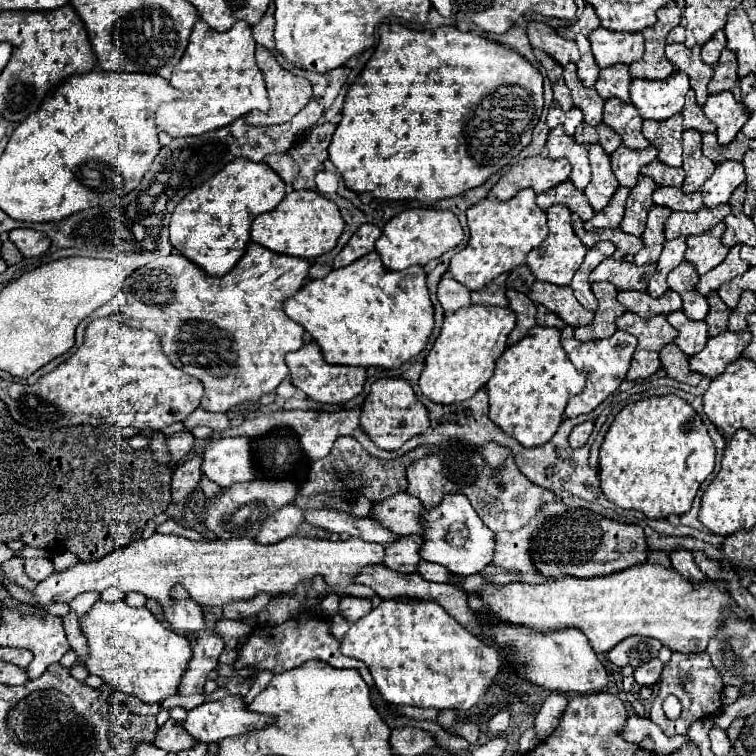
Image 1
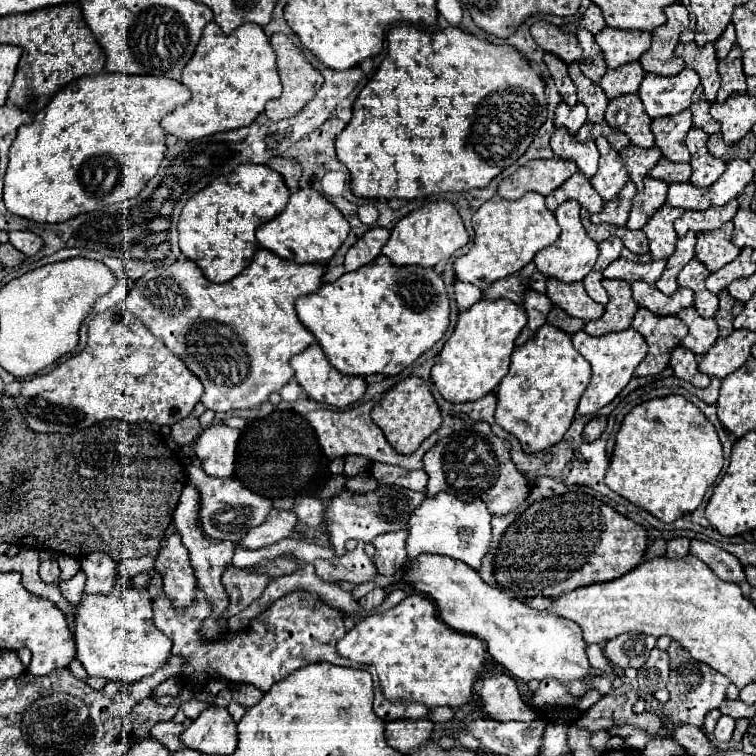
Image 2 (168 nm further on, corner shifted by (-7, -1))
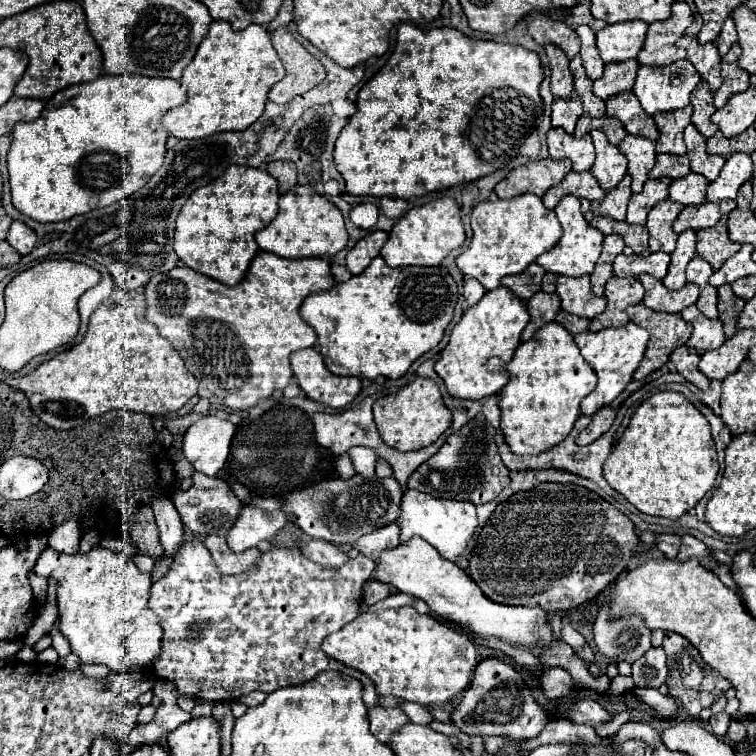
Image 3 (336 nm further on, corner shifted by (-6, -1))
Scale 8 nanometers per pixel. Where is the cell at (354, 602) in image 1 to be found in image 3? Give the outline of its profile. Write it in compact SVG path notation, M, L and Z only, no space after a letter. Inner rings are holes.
M368 580L368 582L364 584L364 596L362 596L364 604L372 606L372 604L376 604L376 602L388 598L388 596L390 596L390 588L388 588L386 584L380 584L380 582L376 582L376 580Z

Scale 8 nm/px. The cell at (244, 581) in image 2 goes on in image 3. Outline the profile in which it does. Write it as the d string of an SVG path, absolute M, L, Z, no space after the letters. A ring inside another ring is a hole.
M214 534L202 538L202 542L210 550L214 562L216 562L216 566L218 566L218 570L222 574L240 574L240 572L246 572L260 558L260 550L258 548L244 550L244 552L236 554L236 552L228 550L226 538L216 538Z

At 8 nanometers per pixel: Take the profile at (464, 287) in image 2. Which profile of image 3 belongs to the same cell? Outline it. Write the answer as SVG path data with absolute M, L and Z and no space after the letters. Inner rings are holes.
M468 278L466 282L464 282L464 300L468 302L468 306L474 306L482 296L484 296L484 288L482 288L482 284L478 282L478 280L472 280L472 278Z

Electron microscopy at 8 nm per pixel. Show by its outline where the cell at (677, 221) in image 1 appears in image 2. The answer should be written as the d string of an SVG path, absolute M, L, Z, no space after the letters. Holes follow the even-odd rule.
M731 200L721 208L711 206L705 212L683 212L683 216L675 220L675 232L677 236L685 236L687 232L695 232L695 234L713 232L721 228L725 222L729 222L735 216L737 208L739 208L737 200Z

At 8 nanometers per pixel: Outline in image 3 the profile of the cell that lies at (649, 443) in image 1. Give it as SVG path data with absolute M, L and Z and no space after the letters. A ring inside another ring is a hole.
M656 392L648 400L640 404L634 412L630 426L614 446L612 454L604 462L604 478L606 482L620 492L630 504L634 504L642 514L664 516L664 518L680 518L684 512L694 508L700 498L714 486L718 476L718 456L716 446L710 434L708 420L700 414L700 410L686 400L680 392Z

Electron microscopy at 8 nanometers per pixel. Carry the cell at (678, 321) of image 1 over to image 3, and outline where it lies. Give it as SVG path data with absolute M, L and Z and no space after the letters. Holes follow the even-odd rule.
M688 306L682 312L682 318L694 326L694 332L692 332L690 340L686 342L686 346L690 346L698 352L708 352L708 350L714 350L724 344L726 338L724 338L720 320L706 318L696 306Z

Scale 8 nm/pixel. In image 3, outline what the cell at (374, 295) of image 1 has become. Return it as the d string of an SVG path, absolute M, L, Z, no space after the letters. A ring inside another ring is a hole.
M376 256L362 274L332 286L328 292L316 292L308 296L300 306L300 316L316 330L320 354L324 356L324 364L332 374L360 378L400 378L414 360L418 360L442 340L444 330L454 316L456 300L456 282L446 268L390 268L384 258Z

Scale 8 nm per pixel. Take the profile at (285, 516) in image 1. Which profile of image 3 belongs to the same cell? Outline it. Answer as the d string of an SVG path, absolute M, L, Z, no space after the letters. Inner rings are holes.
M244 506L236 526L228 534L228 546L232 552L242 552L254 548L260 540L270 540L286 524L286 514L282 510L260 510L254 506Z

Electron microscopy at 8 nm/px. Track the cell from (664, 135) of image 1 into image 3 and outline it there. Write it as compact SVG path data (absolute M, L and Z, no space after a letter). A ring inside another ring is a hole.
M692 106L672 110L672 112L658 112L654 114L660 138L656 142L656 152L666 152L666 154L686 154L686 144L682 140L684 128L690 124L692 116Z

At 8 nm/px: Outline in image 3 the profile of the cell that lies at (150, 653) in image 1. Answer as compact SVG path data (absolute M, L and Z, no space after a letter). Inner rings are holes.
M94 546L90 552L82 554L82 552L76 552L76 554L60 554L52 548L46 548L40 558L38 558L38 564L34 568L34 572L38 576L44 576L44 578L54 578L58 582L56 586L56 600L58 600L58 616L60 616L60 634L70 642L70 648L72 652L86 664L104 664L108 666L112 672L126 672L126 670L132 670L132 672L138 672L142 668L150 668L152 662L156 660L156 654L160 652L160 640L162 640L162 628L160 628L160 620L156 618L156 614L148 608L148 598L150 598L150 574L144 574L136 568L136 564L132 560L124 560L120 554L112 552L112 550L106 550L102 546Z

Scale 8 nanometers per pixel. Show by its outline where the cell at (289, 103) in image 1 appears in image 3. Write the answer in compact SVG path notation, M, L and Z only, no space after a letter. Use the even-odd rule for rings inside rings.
M278 26L272 32L272 44L280 54L280 60L286 68L286 76L272 86L268 98L276 104L288 102L292 96L304 94L308 88L314 88L326 78L322 62L318 62L292 34L286 26Z

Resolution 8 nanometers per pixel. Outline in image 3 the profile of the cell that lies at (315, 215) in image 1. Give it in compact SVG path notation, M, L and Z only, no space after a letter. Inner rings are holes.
M294 186L278 200L278 216L260 232L256 232L256 244L260 250L284 256L284 258L308 258L308 256L334 256L348 242L344 218L340 210L322 194L316 194L312 186Z

